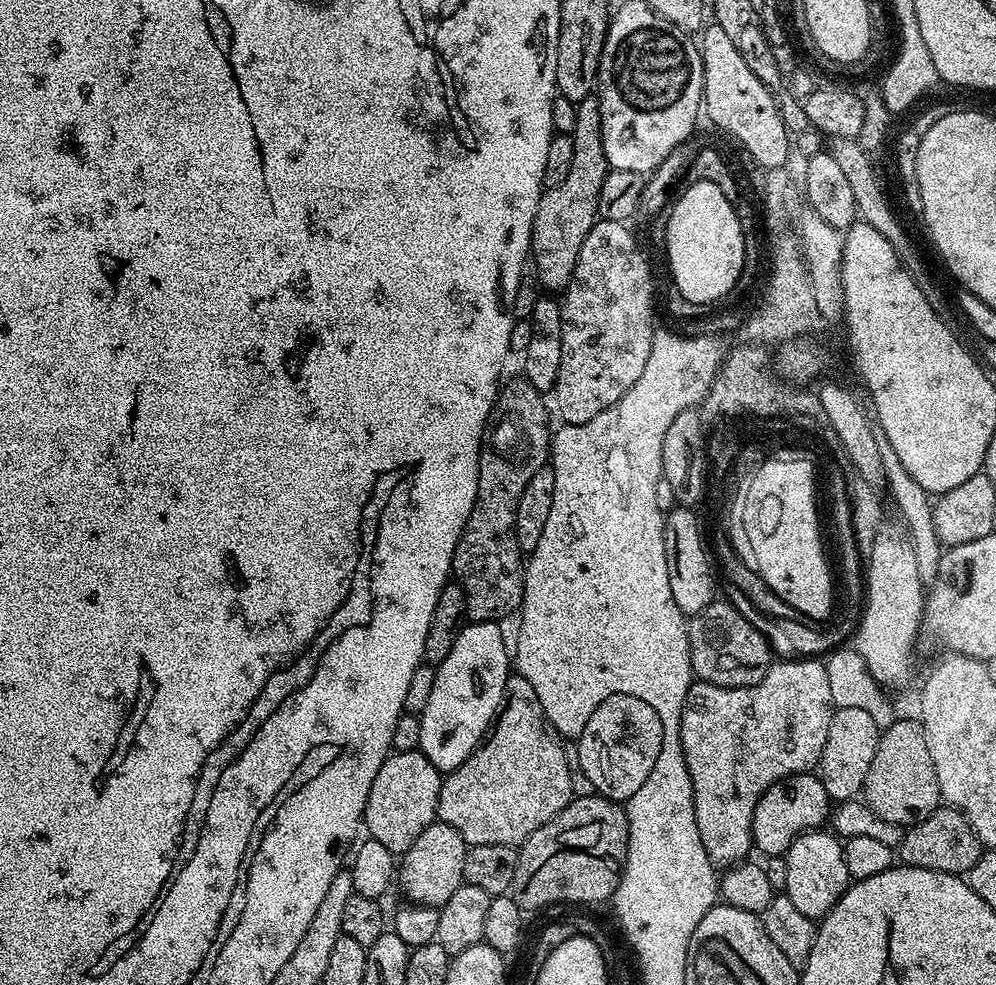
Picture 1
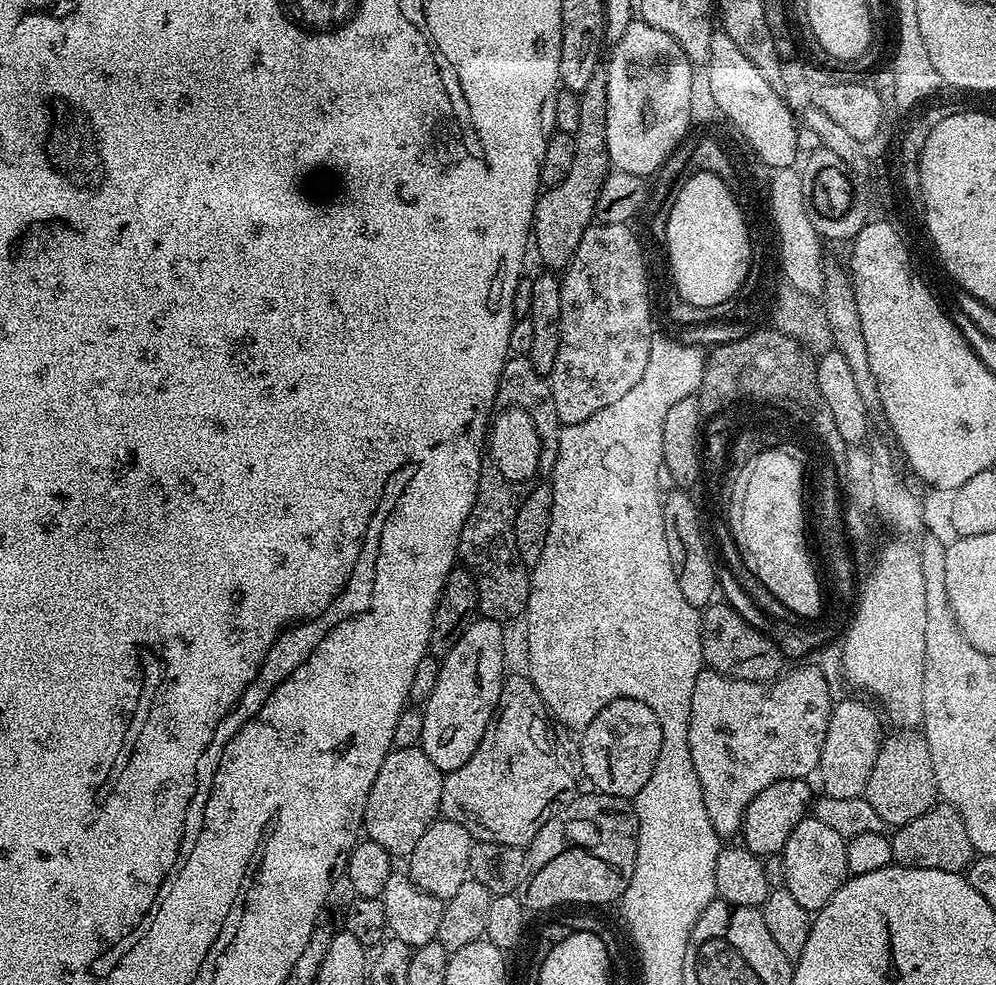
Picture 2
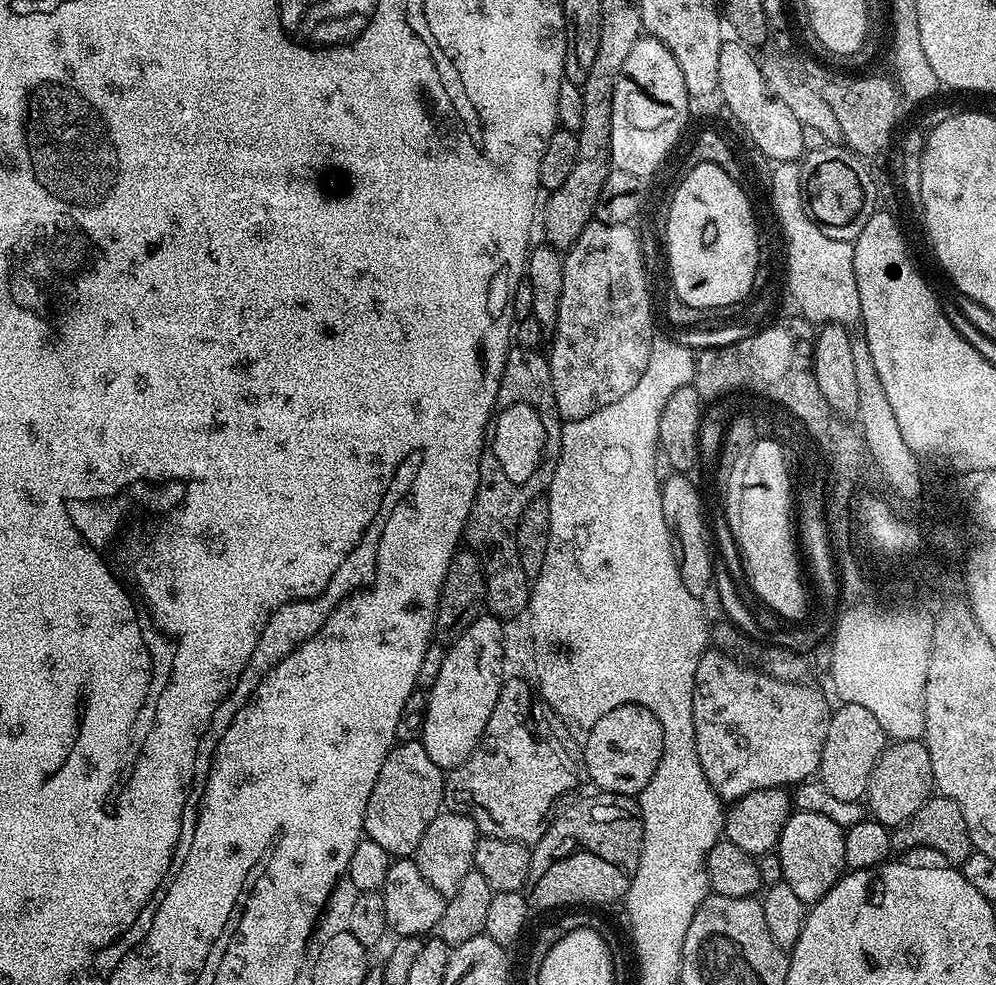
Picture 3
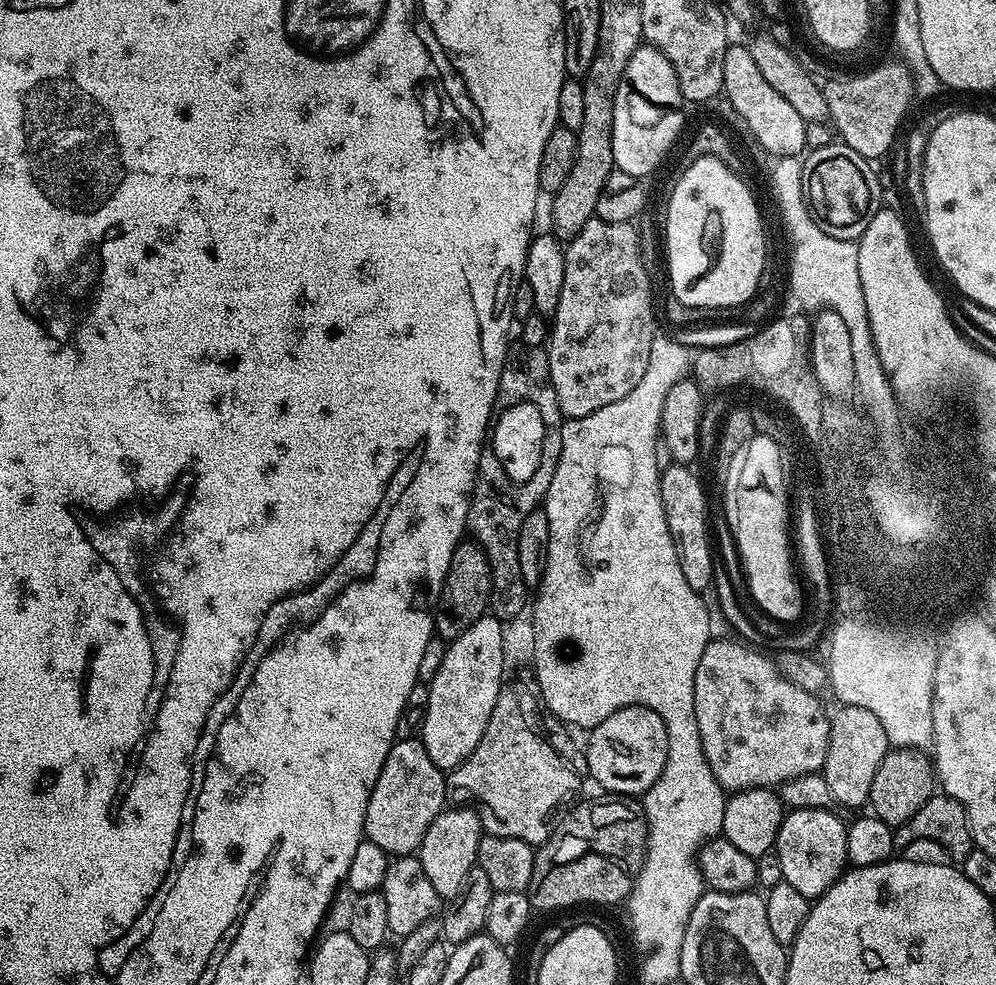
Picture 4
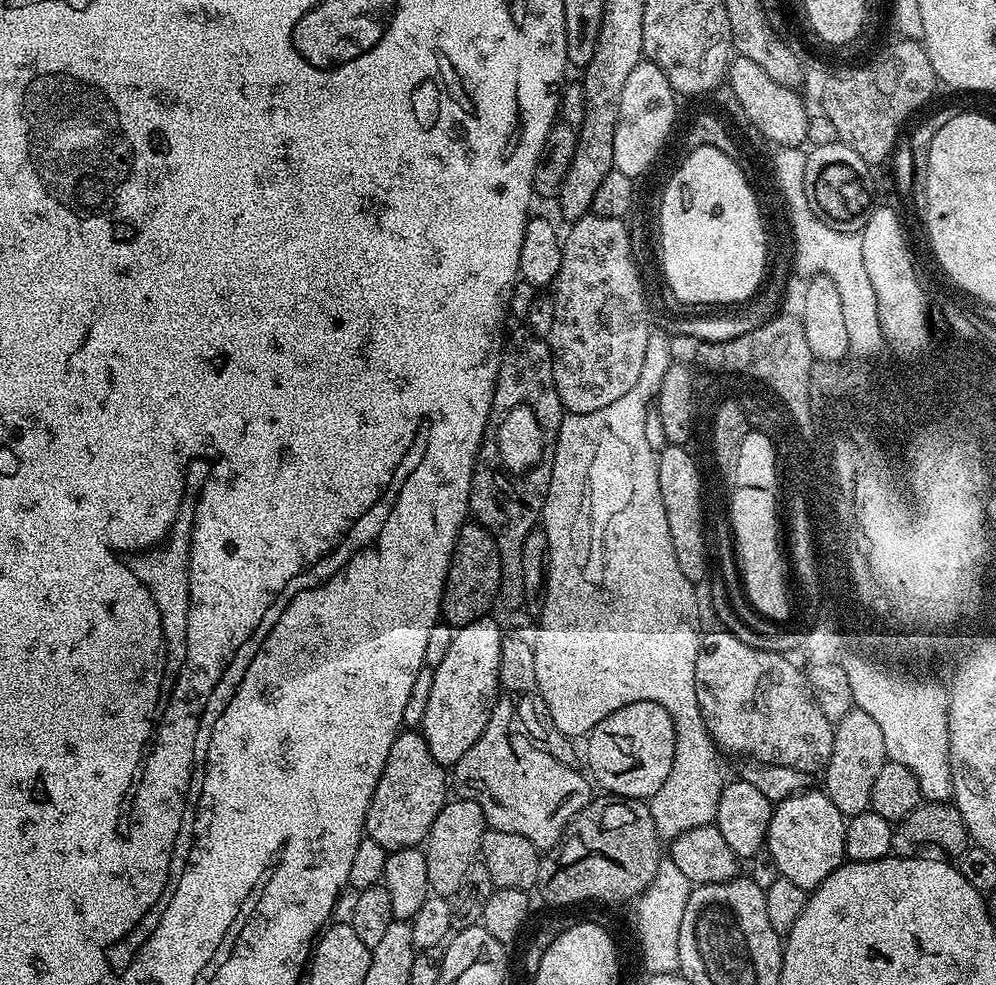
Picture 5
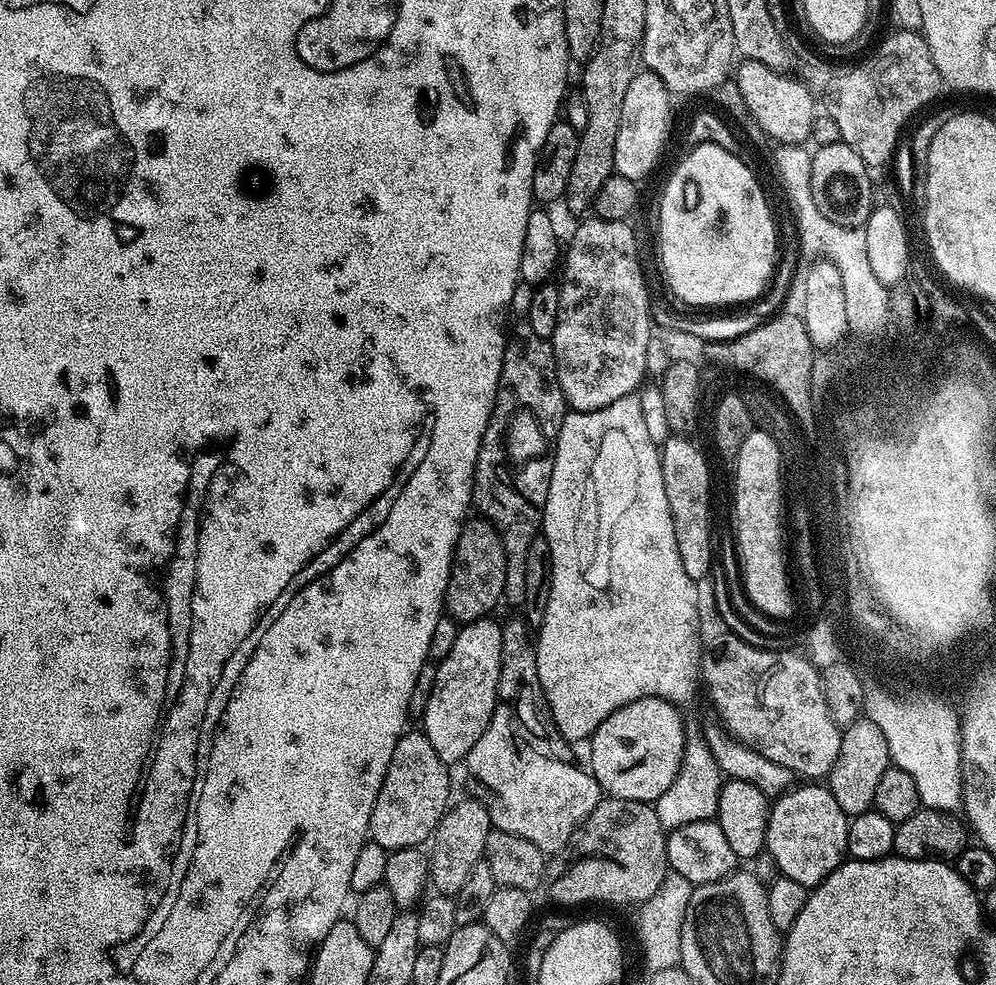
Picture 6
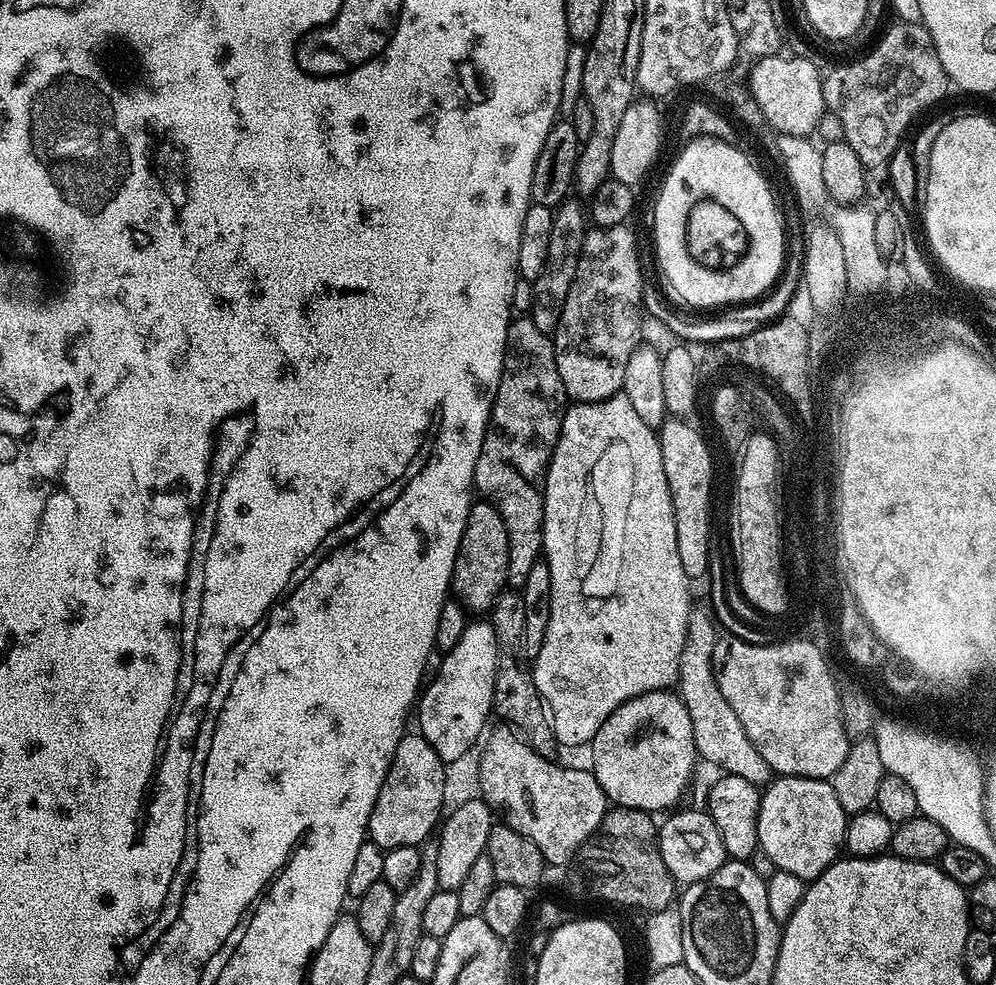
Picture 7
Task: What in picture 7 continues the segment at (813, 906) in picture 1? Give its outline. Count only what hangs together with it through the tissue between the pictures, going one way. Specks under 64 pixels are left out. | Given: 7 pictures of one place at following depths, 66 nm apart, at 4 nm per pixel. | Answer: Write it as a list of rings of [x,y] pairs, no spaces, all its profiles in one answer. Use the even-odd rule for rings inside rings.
[[[780,776],[763,789],[758,810],[759,851],[765,852],[777,870],[786,874],[798,874],[805,882],[817,880],[841,855],[844,848],[844,832],[849,817],[845,815],[838,795],[828,780],[815,780],[805,776]]]

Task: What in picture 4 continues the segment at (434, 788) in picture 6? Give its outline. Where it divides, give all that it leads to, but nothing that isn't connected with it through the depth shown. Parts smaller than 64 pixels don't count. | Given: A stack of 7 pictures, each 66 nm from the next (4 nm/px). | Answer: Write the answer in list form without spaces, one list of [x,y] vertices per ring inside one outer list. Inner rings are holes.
[[[397,739],[390,754],[386,754],[386,762],[382,766],[382,774],[378,774],[378,782],[374,782],[374,790],[368,794],[365,837],[374,842],[374,846],[382,846],[382,850],[392,858],[419,853],[422,838],[426,838],[426,830],[430,830],[430,822],[434,822],[446,807],[445,779],[445,773],[430,762],[423,740]]]

